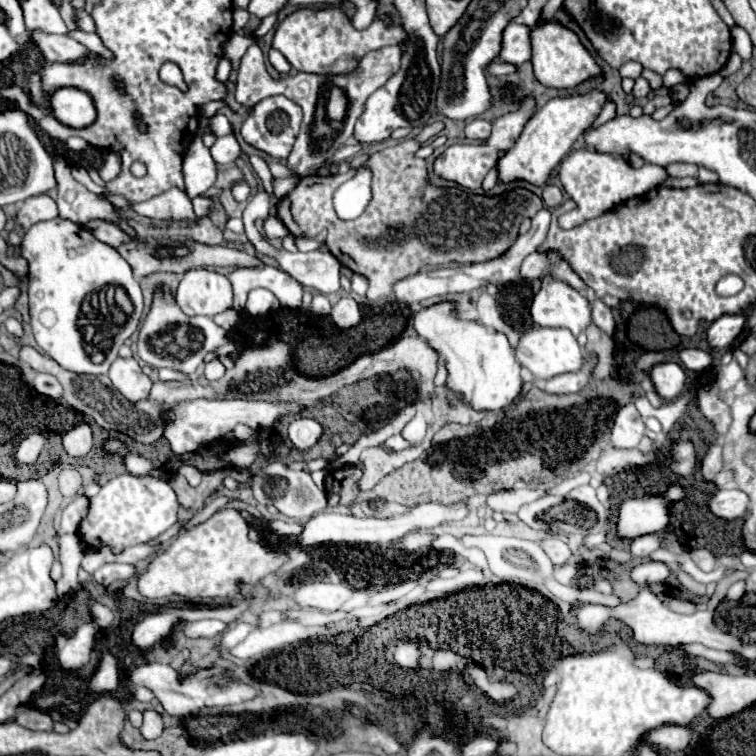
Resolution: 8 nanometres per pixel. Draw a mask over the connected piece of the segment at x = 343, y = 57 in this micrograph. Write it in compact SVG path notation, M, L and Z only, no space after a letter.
M327 6L319 10L299 8L293 14L289 14L275 30L273 48L279 50L297 72L339 76L357 70L359 58L363 58L363 54L369 54L389 44L399 44L401 40L403 40L403 26L395 24L391 14L377 16L369 28L357 30L343 8Z

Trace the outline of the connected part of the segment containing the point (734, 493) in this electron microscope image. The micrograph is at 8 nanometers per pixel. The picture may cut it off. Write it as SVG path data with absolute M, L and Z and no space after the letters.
M721 488L709 500L709 510L723 520L737 520L747 512L749 496L741 490Z

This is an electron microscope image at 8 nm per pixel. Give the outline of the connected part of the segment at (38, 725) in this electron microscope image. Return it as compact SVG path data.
M25 710L15 718L17 724L31 728L31 730L53 730L53 720L49 714L39 710Z

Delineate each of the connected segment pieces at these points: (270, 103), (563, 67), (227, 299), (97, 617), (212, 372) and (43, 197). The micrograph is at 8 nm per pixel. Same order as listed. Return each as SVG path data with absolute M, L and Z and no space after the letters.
M269 96L269 98L261 100L257 106L253 106L251 114L243 122L241 136L247 144L251 144L253 148L269 154L271 158L285 160L289 156L291 148L293 148L297 134L299 134L301 118L303 118L303 110L301 110L299 104L295 104L295 102L291 102L289 98L283 98L283 96Z
M541 16L535 22L535 26L531 28L531 50L533 50L531 64L533 64L535 78L547 88L571 90L571 88L579 86L581 82L585 82L589 78L599 78L603 74L603 68L597 64L595 56L583 46L581 38L573 30L565 28L559 22L545 20Z
M197 268L189 270L181 278L175 300L177 306L189 316L215 316L231 308L233 288L227 276L215 270Z
M99 602L91 604L91 614L93 614L93 622L99 624L101 628L107 628L115 620L115 614L107 606L103 606Z
M217 358L205 364L205 378L207 378L207 380L219 378L219 376L223 376L223 372L225 372L225 368L223 368L223 364L221 364Z
M39 194L39 196L31 196L19 204L19 210L15 214L15 224L21 226L23 230L27 230L37 222L51 220L55 216L57 216L55 200L49 198L47 194Z

